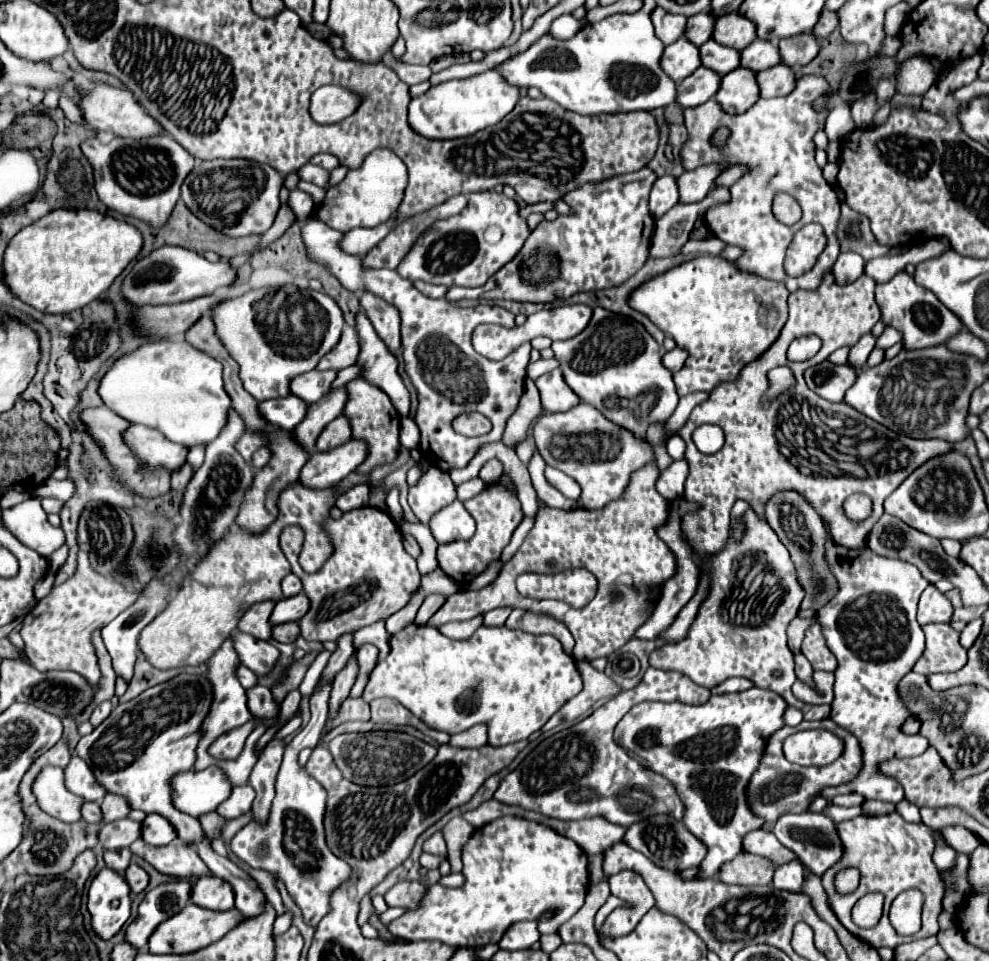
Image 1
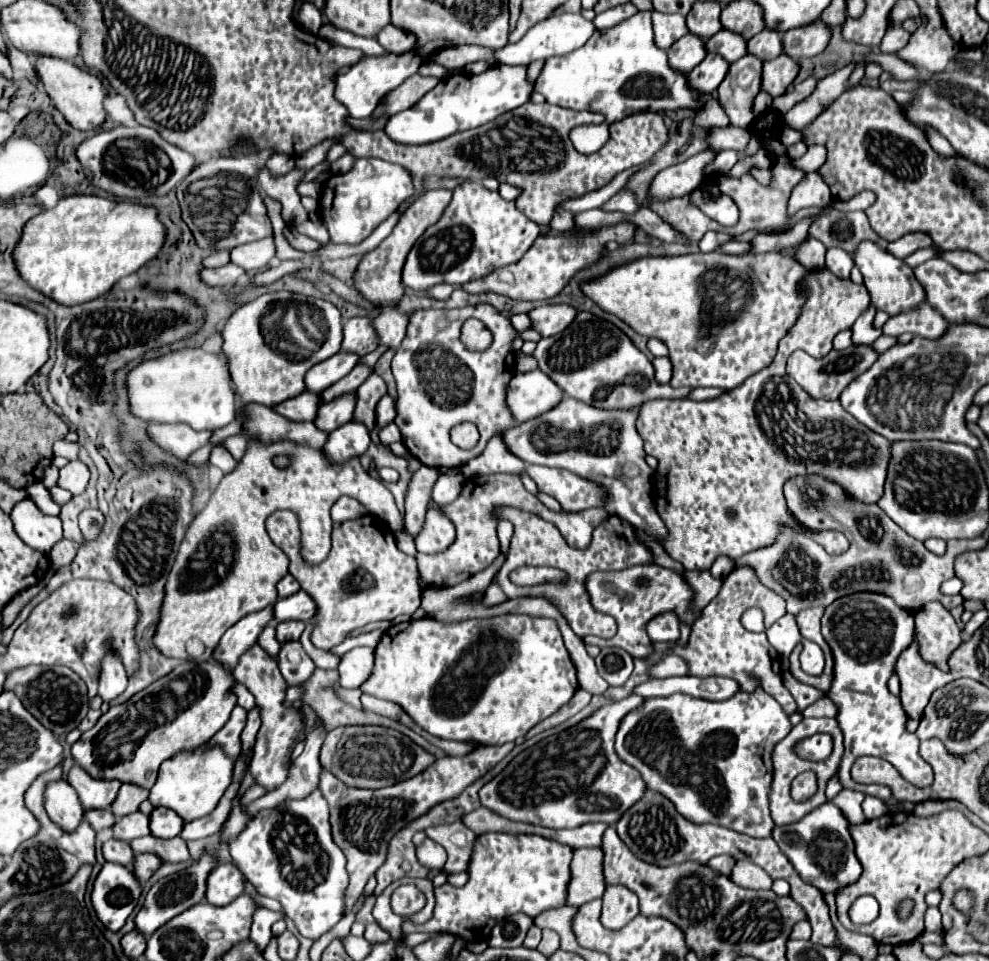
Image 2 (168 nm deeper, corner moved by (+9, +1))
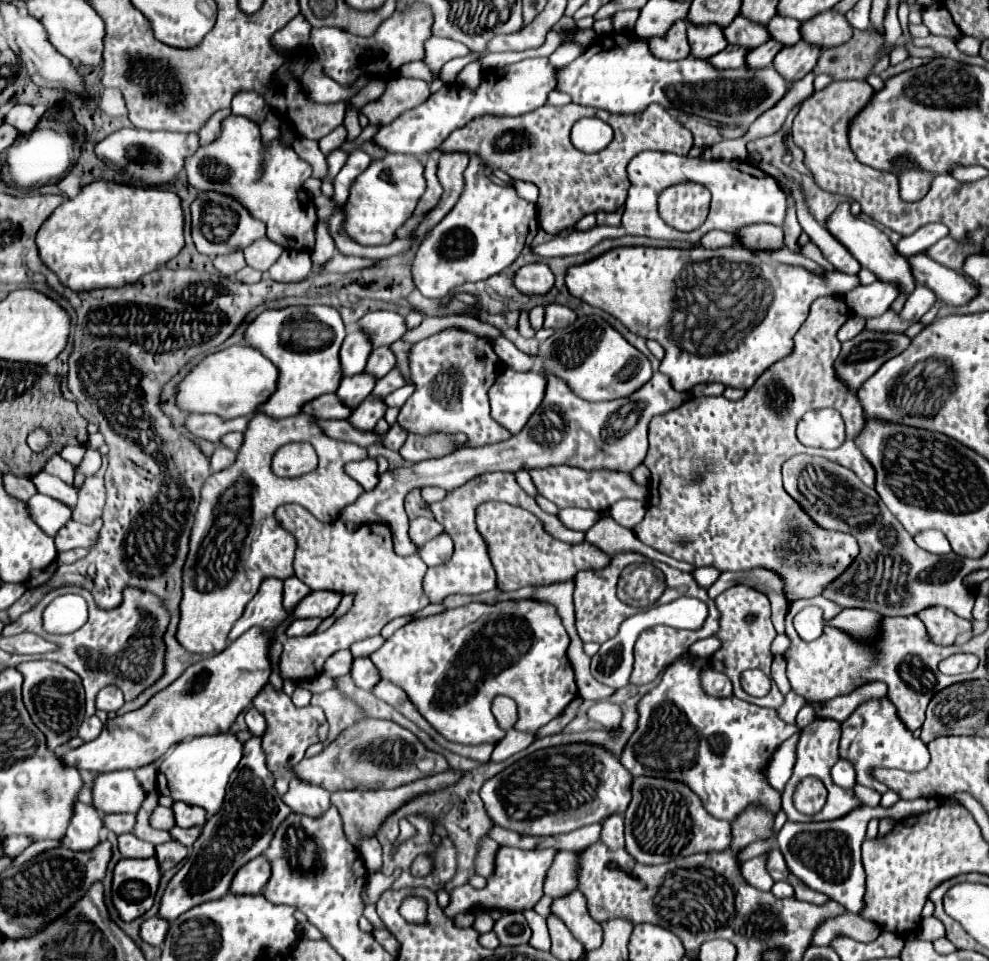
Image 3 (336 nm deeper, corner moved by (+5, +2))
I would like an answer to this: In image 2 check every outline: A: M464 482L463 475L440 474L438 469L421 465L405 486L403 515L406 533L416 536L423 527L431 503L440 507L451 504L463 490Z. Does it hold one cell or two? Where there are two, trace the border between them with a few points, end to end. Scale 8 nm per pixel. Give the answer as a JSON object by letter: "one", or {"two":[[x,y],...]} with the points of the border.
{"A":{"two":[[440,474],[431,488],[432,502]]}}

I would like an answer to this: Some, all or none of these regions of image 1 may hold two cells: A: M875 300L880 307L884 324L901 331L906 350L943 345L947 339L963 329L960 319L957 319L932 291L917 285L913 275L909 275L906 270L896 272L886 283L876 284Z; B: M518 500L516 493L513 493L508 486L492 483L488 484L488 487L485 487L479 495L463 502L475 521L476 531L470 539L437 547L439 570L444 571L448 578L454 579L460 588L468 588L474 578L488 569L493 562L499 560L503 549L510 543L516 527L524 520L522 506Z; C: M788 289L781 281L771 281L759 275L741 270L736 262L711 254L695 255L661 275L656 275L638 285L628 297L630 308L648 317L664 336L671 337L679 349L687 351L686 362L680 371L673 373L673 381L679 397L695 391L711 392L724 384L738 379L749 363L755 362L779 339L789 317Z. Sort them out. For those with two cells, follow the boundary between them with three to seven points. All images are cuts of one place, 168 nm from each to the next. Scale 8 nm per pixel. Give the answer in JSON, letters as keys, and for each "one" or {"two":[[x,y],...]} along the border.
{"A":"one","B":"one","C":"one"}

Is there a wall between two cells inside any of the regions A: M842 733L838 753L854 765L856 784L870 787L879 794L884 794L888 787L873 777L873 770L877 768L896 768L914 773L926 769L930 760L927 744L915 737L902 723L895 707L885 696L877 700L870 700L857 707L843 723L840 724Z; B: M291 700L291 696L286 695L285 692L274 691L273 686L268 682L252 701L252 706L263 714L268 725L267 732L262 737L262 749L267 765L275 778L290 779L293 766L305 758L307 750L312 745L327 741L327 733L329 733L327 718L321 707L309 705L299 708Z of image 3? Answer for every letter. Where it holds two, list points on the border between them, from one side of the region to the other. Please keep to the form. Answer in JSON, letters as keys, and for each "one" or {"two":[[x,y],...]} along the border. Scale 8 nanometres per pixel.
{"A":"one","B":"one"}

